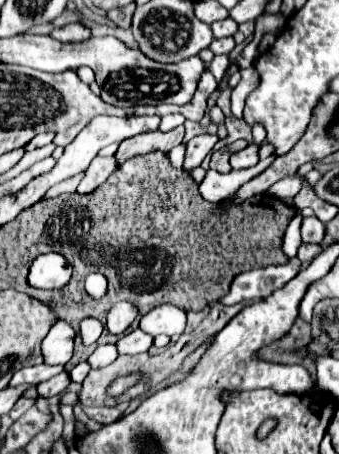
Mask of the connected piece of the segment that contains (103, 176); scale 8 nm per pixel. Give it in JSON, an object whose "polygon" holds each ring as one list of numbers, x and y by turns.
{"polygon":[[97,156,97,159,92,160,87,168,83,179,77,187,77,192,79,192,79,194,89,194,89,192,93,192,97,186,101,186,101,184,111,176,111,172,116,168,114,156]]}

